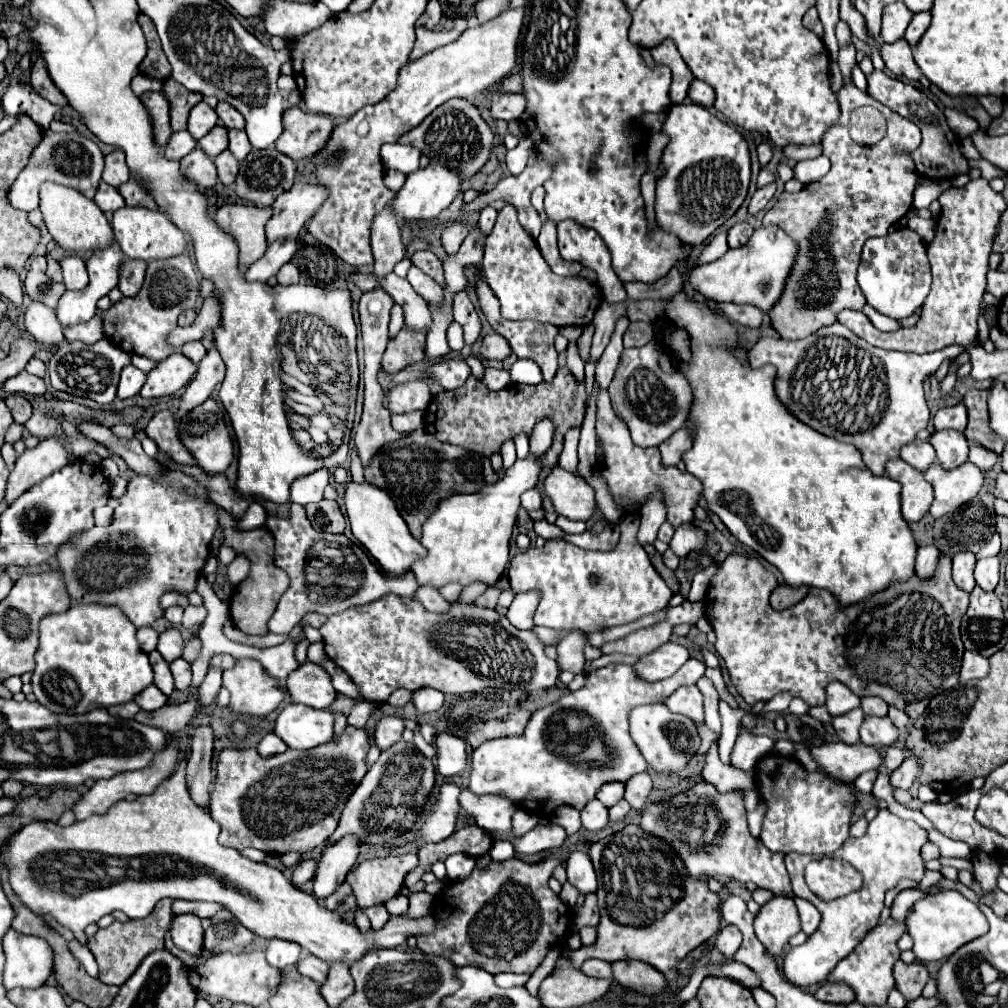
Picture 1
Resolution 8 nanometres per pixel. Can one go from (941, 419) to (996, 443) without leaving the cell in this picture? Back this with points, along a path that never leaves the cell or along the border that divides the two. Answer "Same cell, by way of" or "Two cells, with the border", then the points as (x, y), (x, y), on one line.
Two cells, with the border (963, 401), (964, 405), (966, 405), (968, 410), (968, 424), (964, 432)

